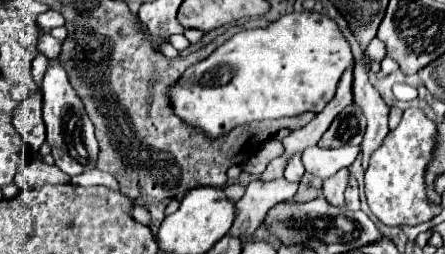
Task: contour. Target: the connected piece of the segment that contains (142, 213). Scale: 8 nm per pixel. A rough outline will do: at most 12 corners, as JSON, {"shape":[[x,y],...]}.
{"shape":[[133,202],[130,215],[151,228],[151,217],[146,205]]}

